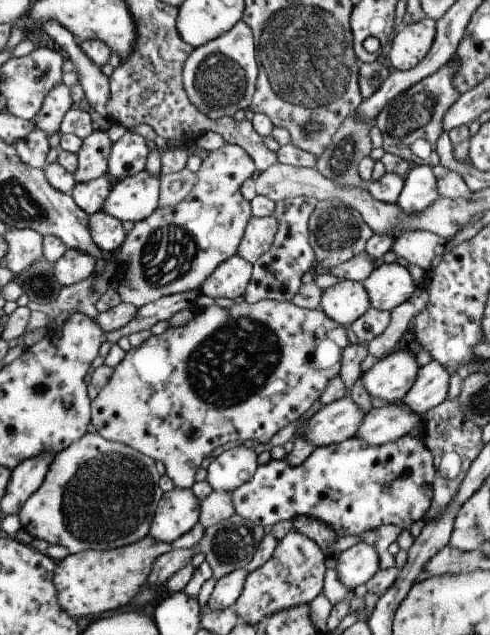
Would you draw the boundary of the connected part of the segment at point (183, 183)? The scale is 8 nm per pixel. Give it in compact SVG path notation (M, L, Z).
M185 167L177 172L159 175L158 206L175 206L181 202L195 181L195 173Z

